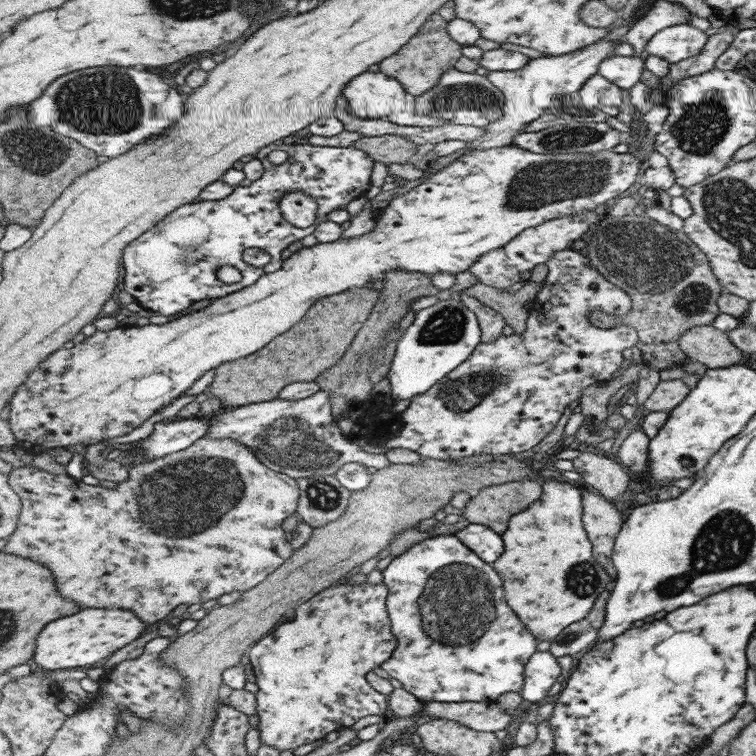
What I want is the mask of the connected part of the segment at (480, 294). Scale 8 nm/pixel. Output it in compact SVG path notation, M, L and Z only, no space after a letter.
M530 272L521 274L521 279L525 282L524 286L514 293L509 292L507 288L493 288L480 281L457 293L475 298L485 306L497 310L505 317L507 324L513 328L513 334L520 335L526 332L530 315L530 311L525 310L525 303L535 302L543 285L534 283L529 278L531 278Z

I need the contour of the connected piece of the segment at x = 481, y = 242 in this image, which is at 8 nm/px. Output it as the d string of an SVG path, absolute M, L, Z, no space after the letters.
M513 144L503 148L497 147L497 148L488 148L487 150L483 150L483 149L472 150L472 152L464 153L459 158L457 158L457 160L455 160L454 162L452 162L445 168L423 179L422 183L418 185L417 187L413 188L406 194L391 200L389 206L385 208L385 212L383 212L383 216L381 216L381 220L380 219L375 220L377 221L376 222L377 224L375 224L373 230L369 232L368 234L365 234L357 238L339 240L333 243L318 243L317 242L312 247L302 248L300 251L292 253L291 256L289 256L289 258L287 258L284 261L284 265L282 266L281 269L276 270L275 272L271 272L269 274L263 275L255 284L242 288L241 290L238 290L238 292L235 292L234 294L231 294L221 299L213 300L207 307L205 307L202 310L191 312L188 315L178 316L176 319L173 319L172 321L169 321L162 325L148 323L143 326L138 326L138 325L132 325L129 322L123 325L119 325L115 327L114 329L111 329L110 331L96 331L92 335L86 337L80 343L77 343L74 346L69 345L68 347L64 347L63 349L58 350L57 352L54 352L53 354L51 354L49 358L46 358L46 360L42 362L42 365L39 368L35 369L34 372L30 374L30 377L26 380L26 384L24 384L22 388L20 388L18 392L14 394L14 397L11 400L9 423L10 423L10 428L15 436L15 439L17 440L17 446L29 454L35 454L35 453L41 454L45 452L47 453L49 452L49 450L66 450L67 447L71 445L75 445L75 444L82 444L85 447L88 447L92 444L96 444L104 440L109 440L111 438L119 438L119 436L123 436L123 434L129 434L129 432L133 432L135 428L139 428L139 426L141 426L141 424L143 424L145 420L149 420L149 418L151 418L151 416L153 416L155 412L161 411L162 408L165 408L165 406L169 406L169 404L171 404L173 400L177 400L179 396L183 396L187 394L187 391L194 385L194 382L197 382L197 380L199 380L199 378L201 378L206 372L216 369L218 366L225 365L225 362L231 362L231 360L237 360L237 358L243 358L243 356L249 356L249 354L253 354L253 352L259 352L259 350L261 350L261 348L263 348L265 344L269 344L269 342L271 342L273 338L277 338L277 336L281 336L281 334L283 334L285 330L289 330L289 328L293 328L293 326L295 326L295 324L297 324L297 322L299 322L299 320L301 320L301 318L303 318L303 316L307 314L307 310L309 310L309 308L311 308L311 306L313 306L313 304L315 304L317 300L321 300L321 298L325 298L325 296L333 296L333 294L339 294L339 292L345 292L345 290L351 290L353 286L357 286L357 288L363 288L363 286L367 286L369 282L375 282L377 278L382 279L382 281L384 282L384 278L386 277L386 272L388 270L405 269L405 270L408 270L409 272L418 272L418 273L428 274L431 278L434 274L437 274L439 271L443 271L444 273L449 273L449 274L459 274L459 272L465 272L465 270L469 270L470 266L473 265L474 262L477 261L479 257L482 257L485 253L490 253L491 250L493 249L503 248L503 246L505 246L509 242L514 241L519 236L519 234L522 234L527 229L533 229L535 226L543 225L545 222L548 222L548 221L555 221L556 218L565 218L566 216L576 216L576 214L587 213L587 211L601 210L602 206L604 206L605 203L607 203L607 200L609 200L609 198L615 198L615 196L621 196L621 192L625 192L625 190L627 190L627 188L629 188L629 186L631 186L631 184L635 182L635 178L637 178L637 172L639 172L639 168L637 168L637 160L635 160L634 156L631 156L631 154L629 153L618 154L611 151L611 149L607 150L605 147L603 147L601 151L598 151L594 154L581 153L581 152L574 152L574 153L569 152L569 153L563 153L563 154L557 154L557 153L539 154L539 153L536 153L535 151L525 150L523 147L518 147L517 145Z

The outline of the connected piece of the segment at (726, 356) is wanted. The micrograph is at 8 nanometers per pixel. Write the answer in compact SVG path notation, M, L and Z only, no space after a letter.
M711 324L687 329L678 338L678 350L691 361L701 362L707 369L735 365L742 354L731 344L727 333Z

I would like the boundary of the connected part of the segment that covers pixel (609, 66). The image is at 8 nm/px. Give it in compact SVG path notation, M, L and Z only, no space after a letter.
M609 56L600 64L599 74L621 90L627 90L640 81L643 69L644 64L640 57Z

